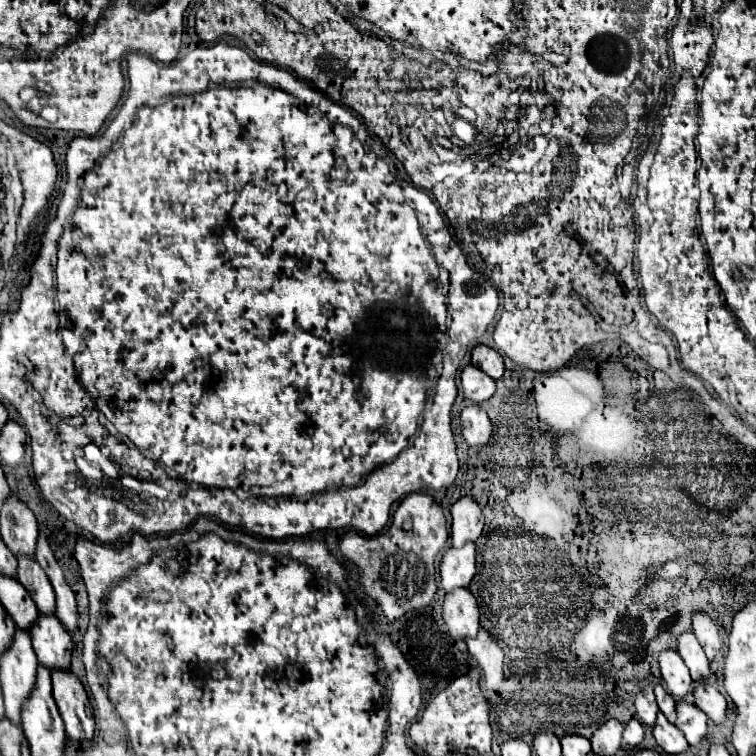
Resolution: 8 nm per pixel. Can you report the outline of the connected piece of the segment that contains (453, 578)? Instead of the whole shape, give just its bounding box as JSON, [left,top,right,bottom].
[440,544,474,594]

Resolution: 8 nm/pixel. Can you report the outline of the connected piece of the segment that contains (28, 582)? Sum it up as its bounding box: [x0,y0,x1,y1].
[18,558,56,614]

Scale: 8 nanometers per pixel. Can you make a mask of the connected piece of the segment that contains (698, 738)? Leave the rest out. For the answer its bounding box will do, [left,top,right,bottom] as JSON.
[676,700,708,746]

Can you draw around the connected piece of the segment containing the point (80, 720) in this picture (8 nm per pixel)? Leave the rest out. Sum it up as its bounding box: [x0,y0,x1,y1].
[52,670,94,742]

